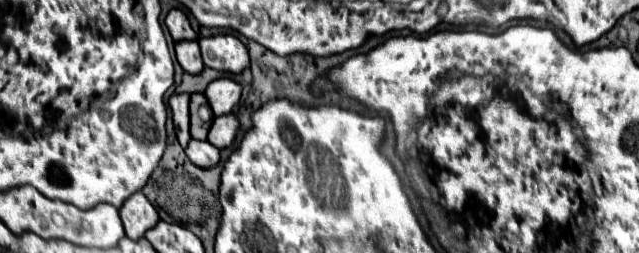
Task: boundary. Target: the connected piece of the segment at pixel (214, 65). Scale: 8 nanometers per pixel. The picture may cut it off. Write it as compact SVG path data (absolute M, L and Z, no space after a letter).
M215 35L199 39L205 67L229 73L241 73L249 67L249 51L233 35Z

